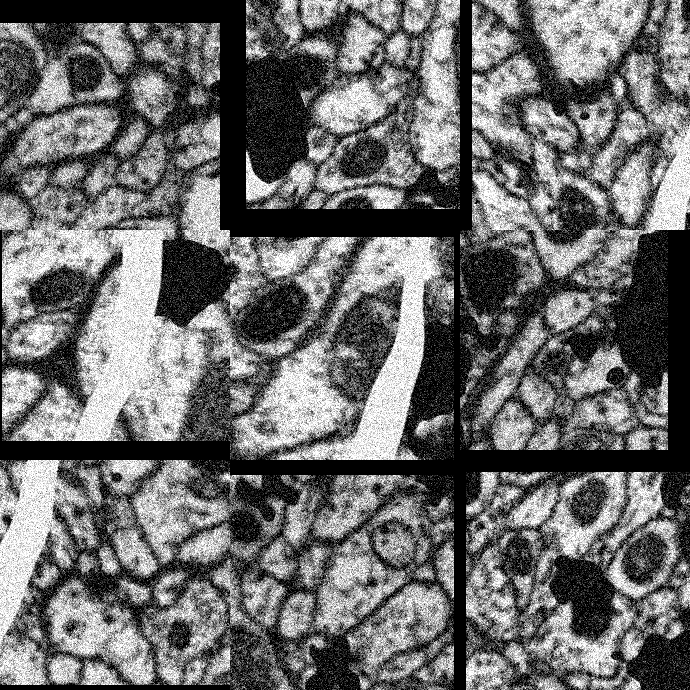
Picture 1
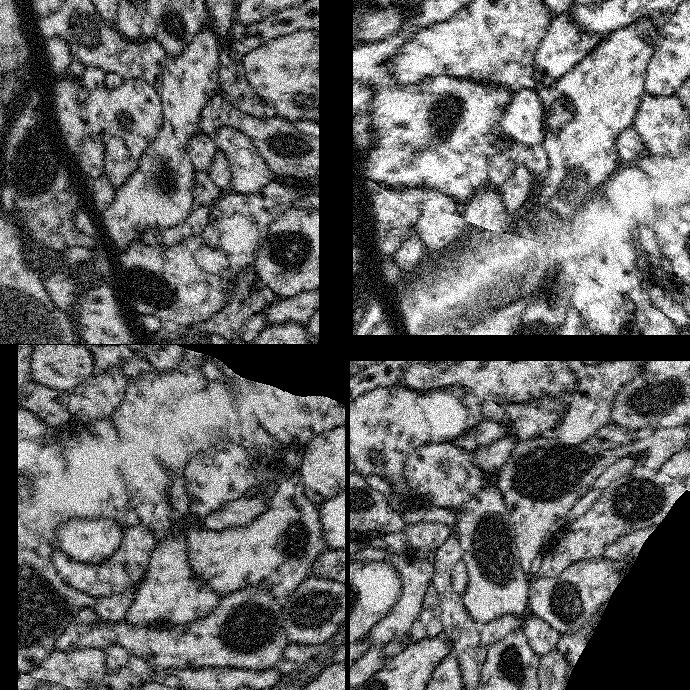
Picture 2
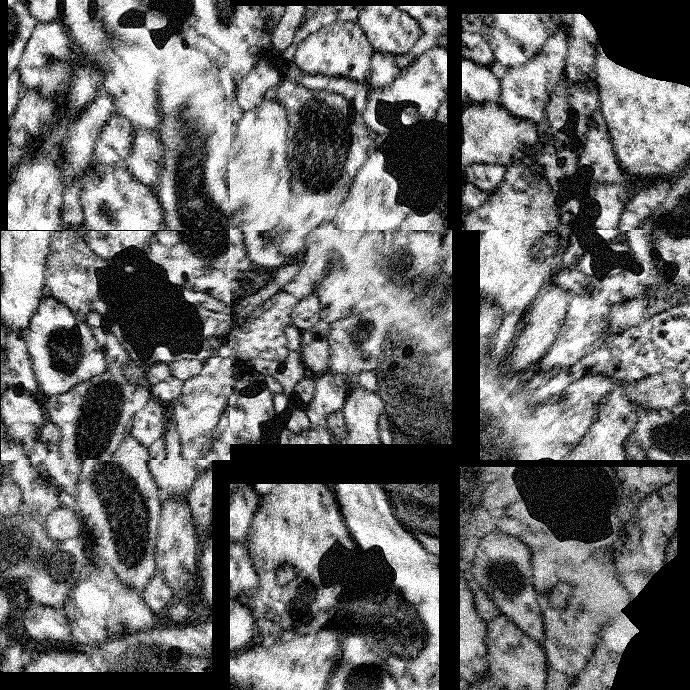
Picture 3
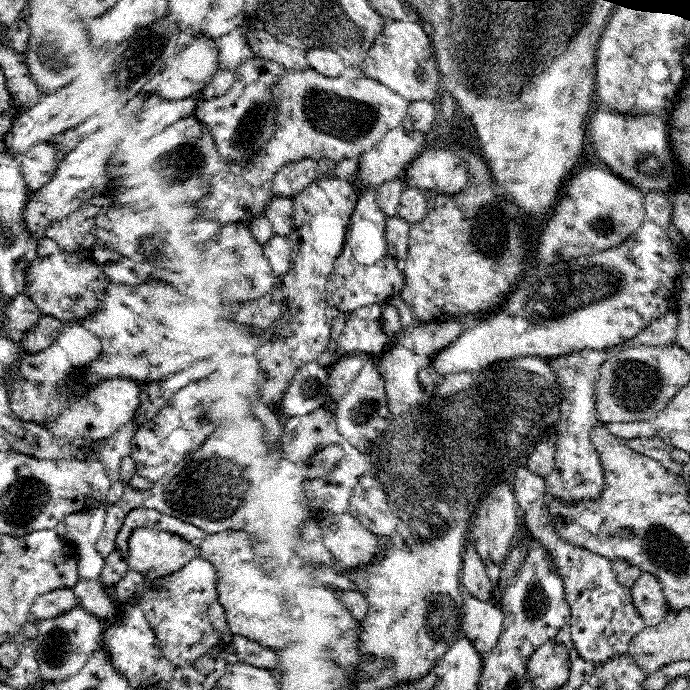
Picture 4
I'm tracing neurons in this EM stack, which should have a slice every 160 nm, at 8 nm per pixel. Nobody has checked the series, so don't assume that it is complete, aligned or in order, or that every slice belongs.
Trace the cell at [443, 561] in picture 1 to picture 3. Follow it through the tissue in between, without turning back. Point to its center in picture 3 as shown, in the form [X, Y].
[148, 425]

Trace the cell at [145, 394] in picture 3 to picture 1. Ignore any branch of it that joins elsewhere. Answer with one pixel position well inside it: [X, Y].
[496, 277]

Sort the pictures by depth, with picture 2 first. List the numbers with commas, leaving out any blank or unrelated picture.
2, 4, 3, 1

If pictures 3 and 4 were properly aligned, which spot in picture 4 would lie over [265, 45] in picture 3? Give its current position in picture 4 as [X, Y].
[90, 502]

